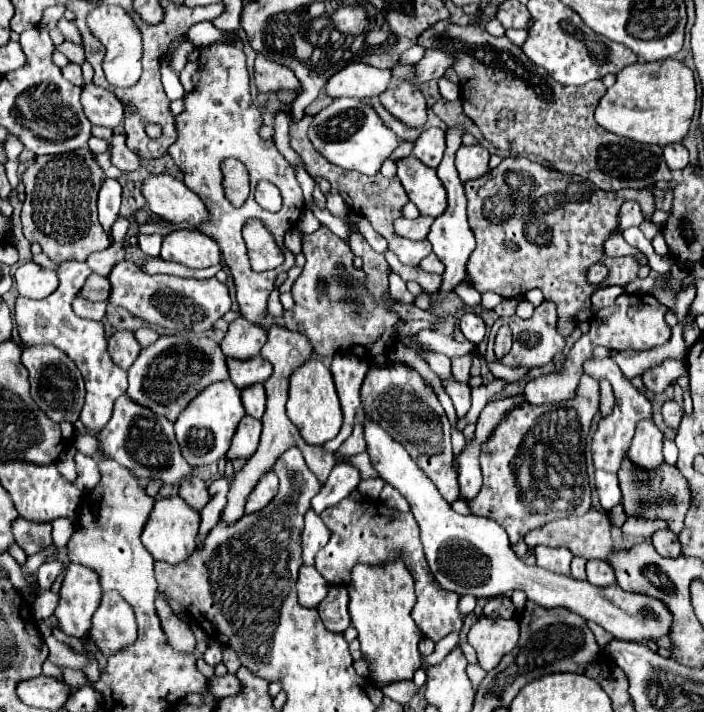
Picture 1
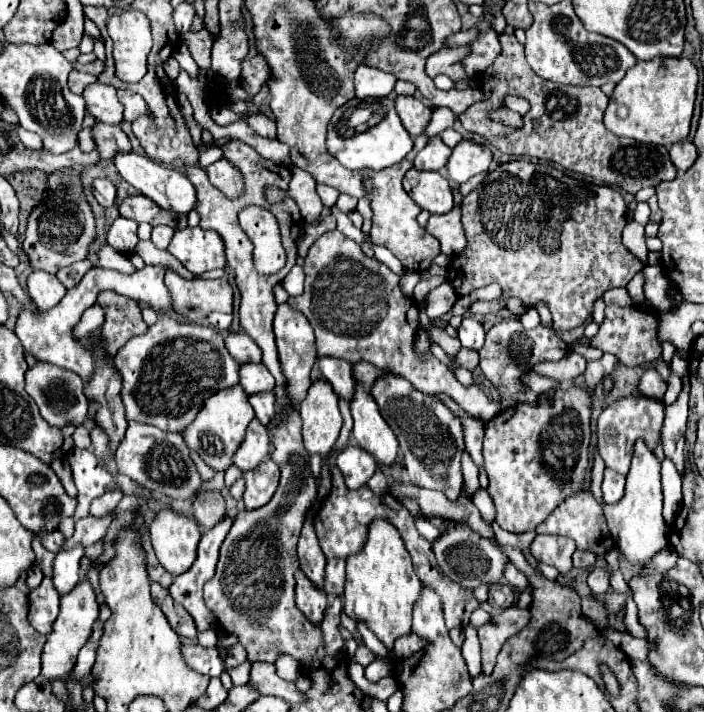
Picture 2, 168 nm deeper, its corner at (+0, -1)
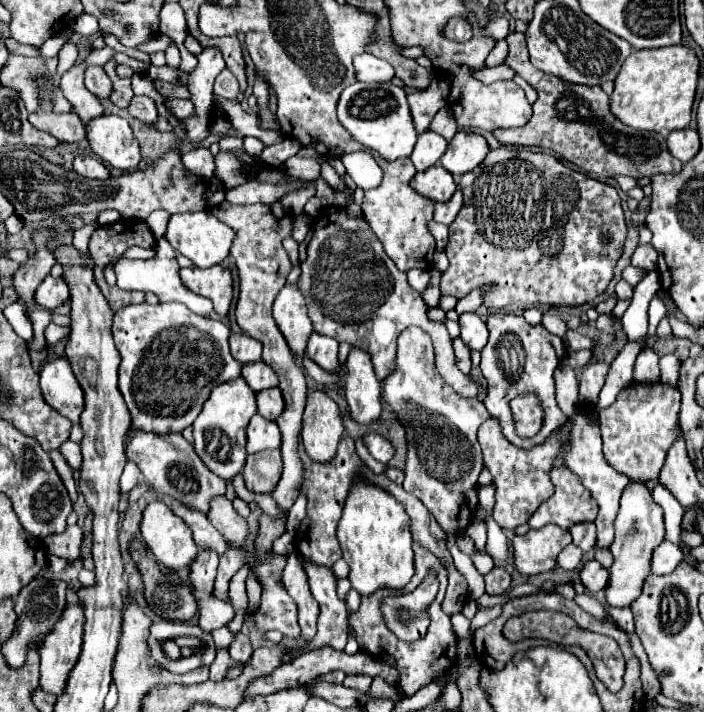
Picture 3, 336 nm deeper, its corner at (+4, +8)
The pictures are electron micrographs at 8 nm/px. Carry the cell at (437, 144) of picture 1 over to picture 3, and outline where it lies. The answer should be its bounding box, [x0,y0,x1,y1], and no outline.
[410,132,448,172]

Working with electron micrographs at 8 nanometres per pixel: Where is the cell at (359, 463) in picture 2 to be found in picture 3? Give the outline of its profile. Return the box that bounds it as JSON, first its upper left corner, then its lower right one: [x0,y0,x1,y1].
[364,432,394,464]

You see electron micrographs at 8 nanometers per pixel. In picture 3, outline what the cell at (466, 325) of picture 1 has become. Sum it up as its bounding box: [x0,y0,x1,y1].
[458,312,488,350]

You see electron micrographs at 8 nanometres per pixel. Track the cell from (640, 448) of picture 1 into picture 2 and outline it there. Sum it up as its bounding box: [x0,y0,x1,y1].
[590,441,668,563]

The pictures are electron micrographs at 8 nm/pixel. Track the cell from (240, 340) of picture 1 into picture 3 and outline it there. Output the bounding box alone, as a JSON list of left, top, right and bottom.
[230,334,262,364]

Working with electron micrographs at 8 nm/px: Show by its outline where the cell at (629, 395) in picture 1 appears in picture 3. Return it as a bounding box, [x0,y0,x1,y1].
[600,382,682,482]

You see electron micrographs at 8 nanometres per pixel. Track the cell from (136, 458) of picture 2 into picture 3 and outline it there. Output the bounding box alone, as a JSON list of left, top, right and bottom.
[128,432,226,514]

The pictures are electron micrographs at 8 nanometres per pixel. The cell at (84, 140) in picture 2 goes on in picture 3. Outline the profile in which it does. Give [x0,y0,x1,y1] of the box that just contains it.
[30,110,86,142]

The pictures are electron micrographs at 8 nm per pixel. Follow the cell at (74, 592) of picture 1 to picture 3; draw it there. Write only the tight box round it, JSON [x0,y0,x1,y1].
[40,604,84,696]

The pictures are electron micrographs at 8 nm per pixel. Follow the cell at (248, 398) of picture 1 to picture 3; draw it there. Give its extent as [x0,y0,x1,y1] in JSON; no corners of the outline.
[256,388,284,420]

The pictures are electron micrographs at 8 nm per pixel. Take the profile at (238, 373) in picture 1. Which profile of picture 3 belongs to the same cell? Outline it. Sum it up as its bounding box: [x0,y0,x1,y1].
[242,362,278,392]

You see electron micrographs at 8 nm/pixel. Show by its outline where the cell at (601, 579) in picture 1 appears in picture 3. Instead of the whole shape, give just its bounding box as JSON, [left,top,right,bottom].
[580,560,608,594]

